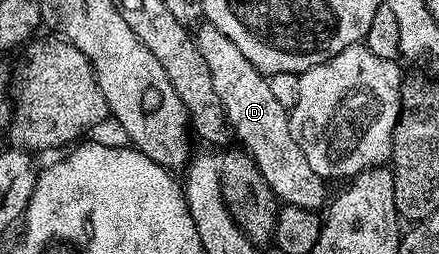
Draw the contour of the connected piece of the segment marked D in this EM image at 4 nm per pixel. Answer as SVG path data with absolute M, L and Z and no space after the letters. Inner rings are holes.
M202 22L197 29L197 48L199 53L203 53L203 61L207 61L211 81L215 84L215 93L219 93L219 101L223 101L229 129L236 142L238 139L241 142L238 144L253 158L255 165L259 165L263 181L271 185L273 194L282 204L320 212L327 203L326 184L318 175L313 174L311 165L307 165L307 157L303 157L303 149L295 145L295 137L291 137L289 128L289 112L275 97L275 93L271 93L269 79L257 71L255 65L251 65L251 61L247 61L247 57L239 53L235 41L215 29L213 23Z

